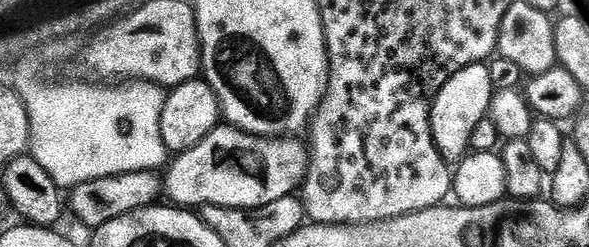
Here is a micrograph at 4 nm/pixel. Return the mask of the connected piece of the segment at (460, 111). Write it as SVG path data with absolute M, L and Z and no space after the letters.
M487 63L469 65L456 72L440 89L432 104L431 128L437 148L448 162L459 161L469 153L476 130L491 111L495 93L493 69Z

